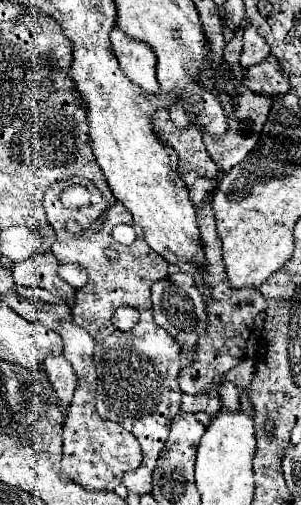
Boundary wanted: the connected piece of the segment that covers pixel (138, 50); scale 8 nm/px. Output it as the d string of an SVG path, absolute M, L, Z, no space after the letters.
M114 26L114 30L110 32L110 42L122 72L146 92L158 92L160 88L156 80L156 54L152 46L146 46L146 42L138 42L122 34L118 26Z

